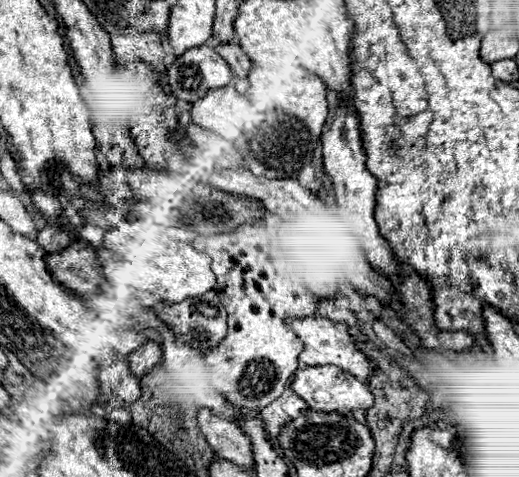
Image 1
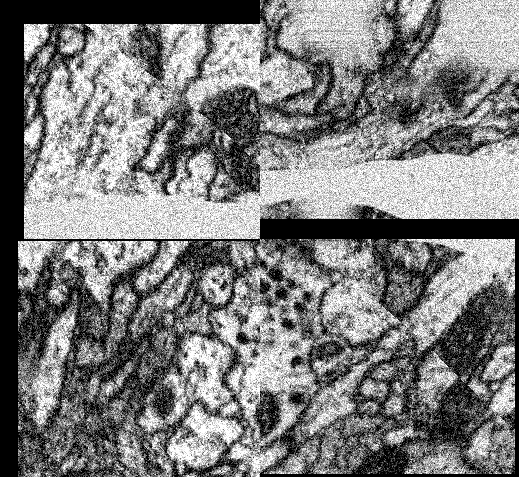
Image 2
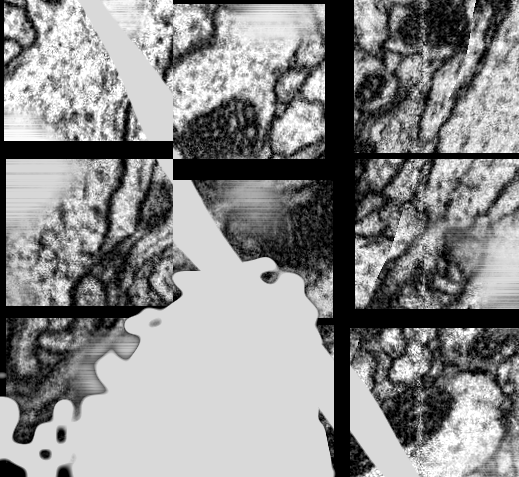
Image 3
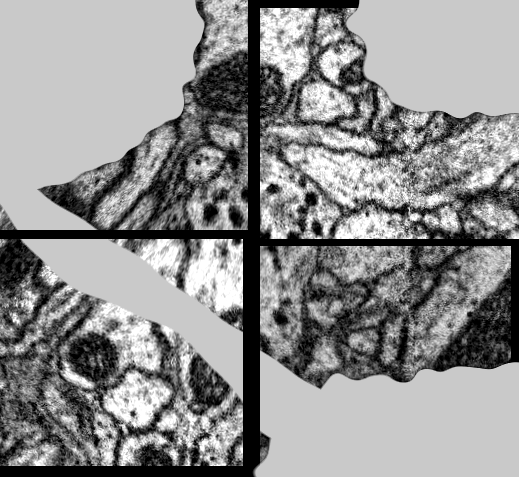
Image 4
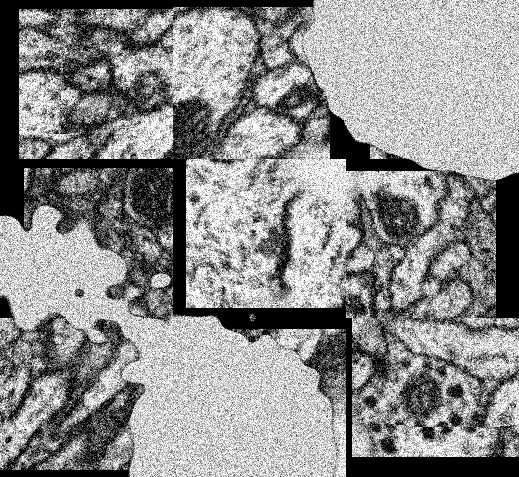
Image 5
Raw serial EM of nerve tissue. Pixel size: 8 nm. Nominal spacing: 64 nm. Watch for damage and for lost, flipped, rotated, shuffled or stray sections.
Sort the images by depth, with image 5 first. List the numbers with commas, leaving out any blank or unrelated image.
5, 4, 2, 1, 3

